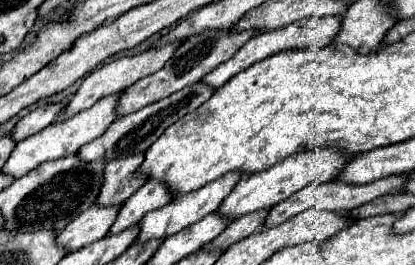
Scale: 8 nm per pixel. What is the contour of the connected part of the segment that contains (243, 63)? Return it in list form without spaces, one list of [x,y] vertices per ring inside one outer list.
[[[323,16],[323,18],[307,18],[307,20],[299,20],[287,28],[281,28],[281,30],[275,30],[275,32],[263,32],[263,34],[257,34],[253,36],[249,42],[245,42],[233,58],[229,58],[227,62],[223,62],[221,66],[217,66],[213,72],[209,72],[205,78],[201,78],[201,84],[207,84],[209,88],[217,90],[221,88],[227,80],[231,80],[235,74],[243,72],[245,68],[253,66],[255,62],[267,58],[267,56],[273,56],[277,52],[285,52],[285,50],[301,50],[301,48],[309,48],[309,46],[327,46],[331,44],[333,36],[337,34],[341,26],[341,18],[339,16]]]

